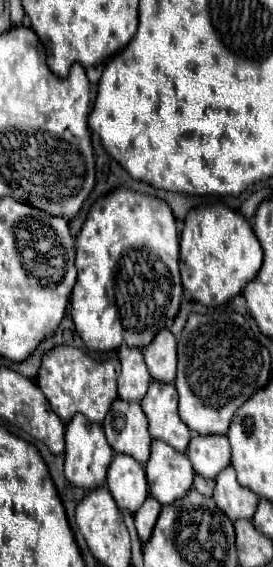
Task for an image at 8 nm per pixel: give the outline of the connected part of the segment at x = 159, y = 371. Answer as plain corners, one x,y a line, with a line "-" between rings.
167,328
157,332
157,336
153,338
153,344
149,344
149,348
143,350
143,356
153,380
169,382
169,384
175,380
177,342

